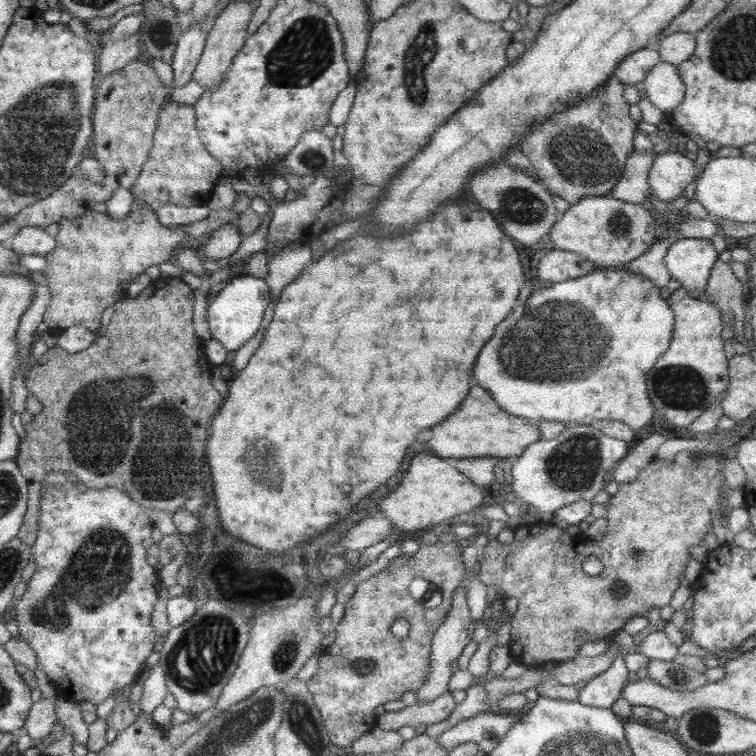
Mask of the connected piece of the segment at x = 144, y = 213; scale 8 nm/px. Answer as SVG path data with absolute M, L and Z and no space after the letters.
M148 206L128 212L123 219L113 219L107 213L88 209L81 217L72 220L62 218L56 248L44 255L48 268L43 274L48 280L51 294L50 306L44 313L43 322L51 327L68 328L80 325L95 331L106 307L116 304L126 295L129 284L145 272L149 266L172 260L181 242L203 239L230 221L238 220L232 207L213 210L205 220L179 227L159 224L155 211Z

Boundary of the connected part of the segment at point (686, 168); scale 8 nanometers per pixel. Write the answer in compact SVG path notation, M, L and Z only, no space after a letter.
M669 150L655 157L648 173L648 184L654 196L670 203L683 193L697 173L694 157Z

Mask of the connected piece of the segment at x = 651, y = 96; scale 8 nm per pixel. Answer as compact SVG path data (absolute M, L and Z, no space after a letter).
M660 61L648 72L642 81L646 90L646 99L666 114L675 110L685 96L685 87L677 66Z

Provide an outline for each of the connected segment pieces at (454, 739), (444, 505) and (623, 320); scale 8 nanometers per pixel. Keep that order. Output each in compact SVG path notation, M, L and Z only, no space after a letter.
M525 709L516 716L506 716L490 711L484 712L474 718L461 721L444 733L440 733L435 740L438 742L438 746L442 746L442 750L448 751L456 745L475 742L480 746L480 750L487 755L496 747L504 734L508 733L508 729L512 729L512 724L524 712Z
M416 454L410 462L410 467L402 481L378 502L380 515L388 518L396 531L422 530L439 525L447 528L450 517L464 512L474 512L478 506L484 506L484 494L480 487L476 486L470 478L466 478L452 461L445 460L436 455Z
M596 267L584 276L568 279L564 282L552 283L552 286L542 287L540 290L534 290L534 296L530 294L530 298L524 302L524 306L515 307L508 316L496 326L494 336L484 344L482 352L476 358L472 376L474 380L488 390L488 394L492 396L492 400L496 402L502 410L513 414L514 416L528 419L532 424L537 425L543 420L556 422L576 422L580 425L590 425L593 421L614 420L626 424L630 430L640 430L646 424L650 423L650 419L654 414L654 406L648 396L646 388L646 374L650 368L654 366L654 362L666 352L672 340L672 310L668 306L668 302L661 298L660 290L646 278L640 274L632 274L624 267Z

